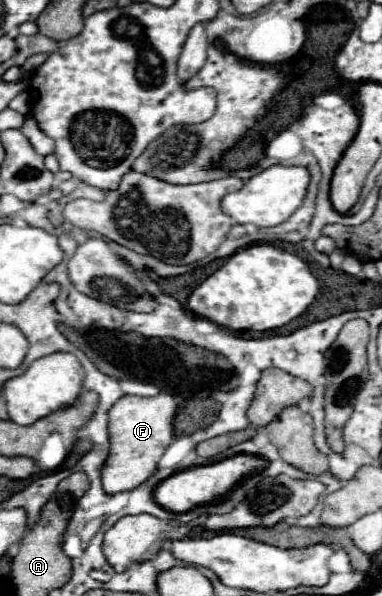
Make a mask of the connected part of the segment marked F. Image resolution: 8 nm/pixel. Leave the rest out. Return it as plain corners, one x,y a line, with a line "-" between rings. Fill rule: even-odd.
159,393
155,397
125,395
113,405
113,409
109,409
109,457
101,469
105,493
113,495
131,491
153,475
161,455
173,441
175,409
177,403
169,393

